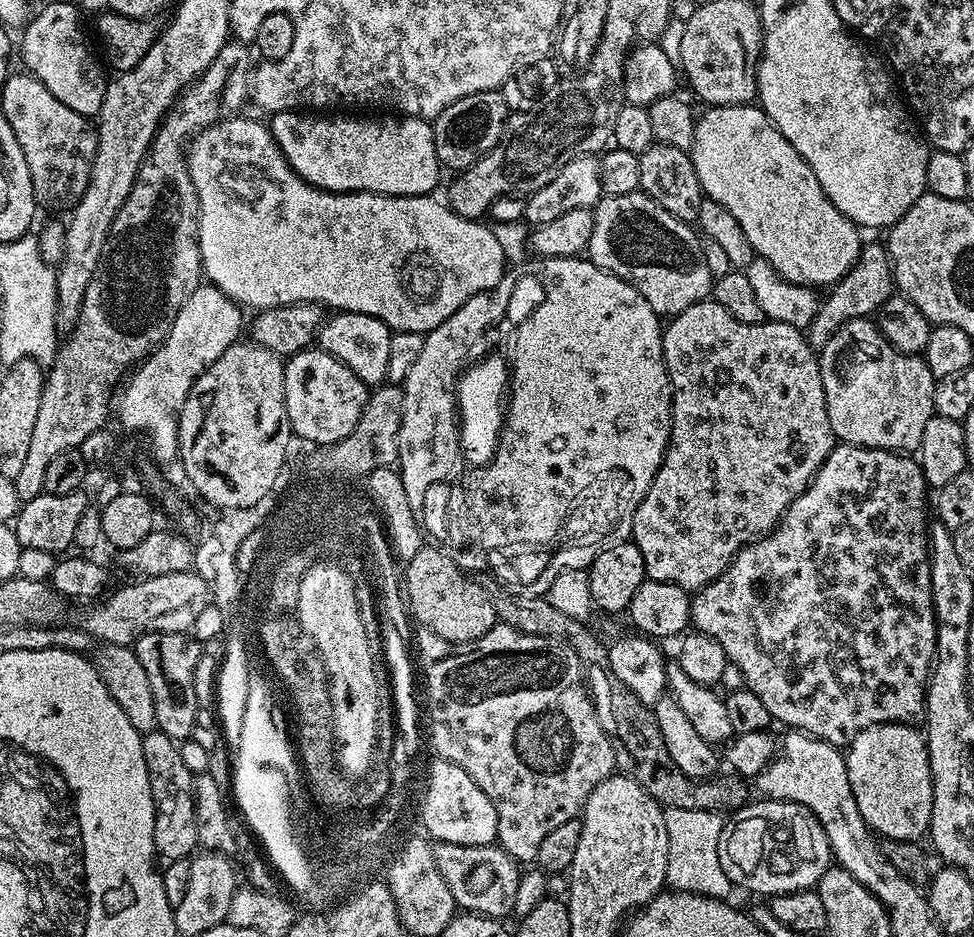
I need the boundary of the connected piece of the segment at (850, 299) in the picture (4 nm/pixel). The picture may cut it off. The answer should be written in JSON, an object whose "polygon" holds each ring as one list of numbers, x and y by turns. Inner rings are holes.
{"polygon":[[883,243,868,244,861,247,858,258,854,266,847,274,831,285,832,292,827,297,823,297,820,309,816,311,816,317,806,329,809,344,813,349,819,348,848,320,853,320,859,316,868,318,879,313,880,307,894,295,894,281,892,278,892,259,888,257,888,249]]}

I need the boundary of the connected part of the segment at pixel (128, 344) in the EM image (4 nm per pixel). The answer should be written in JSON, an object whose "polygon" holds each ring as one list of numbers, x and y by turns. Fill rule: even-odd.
{"polygon":[[244,42,225,44,218,58,214,58,208,69,181,92,160,123,160,129,148,147,148,155,140,164,136,184,114,218,98,270,94,278,90,278,90,286,86,286,86,298,82,298,82,310,76,325,67,333,65,340,68,341,59,345,56,358,44,377,42,402,38,402,38,418,34,422,30,450,26,450,22,470,18,470,14,477,21,502,32,500,44,492,46,468,62,450,79,448,90,434,105,427,104,419,108,416,108,403,111,400,113,403,114,389,164,341,182,302,186,302,186,298,190,298,202,283,200,199,190,178,186,149,203,128,221,118,231,118,243,109,240,107,244,100,249,99,254,69,253,53,250,48,248,53,248,48]]}

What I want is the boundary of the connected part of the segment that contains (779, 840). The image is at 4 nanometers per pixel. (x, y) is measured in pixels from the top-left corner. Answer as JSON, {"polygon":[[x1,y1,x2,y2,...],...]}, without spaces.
{"polygon":[[763,798,757,799,757,804,753,802,745,803,743,808,735,809,731,813,732,817,727,817,724,820,724,829,720,835,718,842,718,862,722,862,722,870,726,874,726,878,730,878,730,882,737,889,745,888,748,892,757,892,763,898,771,898,773,896,781,896,787,892,806,892,815,889,819,885,822,874,826,874,826,870,833,863,832,847,826,838,826,830,822,830,822,826,818,822,818,818,810,810,806,810,797,804,791,804,788,800,766,800]]}

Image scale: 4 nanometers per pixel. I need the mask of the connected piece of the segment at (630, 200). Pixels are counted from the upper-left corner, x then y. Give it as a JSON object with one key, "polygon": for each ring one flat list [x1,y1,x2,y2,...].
{"polygon":[[641,191,621,196,604,196,596,205,592,217,594,230,586,249,587,259,602,270,613,272,618,278,630,282,630,286,634,286,634,290,638,290,638,294,642,294,642,298,650,302,650,310,654,310,657,316,671,318,694,306,699,300,709,299,714,271,712,272,707,258,704,257,704,248,700,245,701,237,691,223,674,218,674,214,662,210,662,206,658,206]]}

